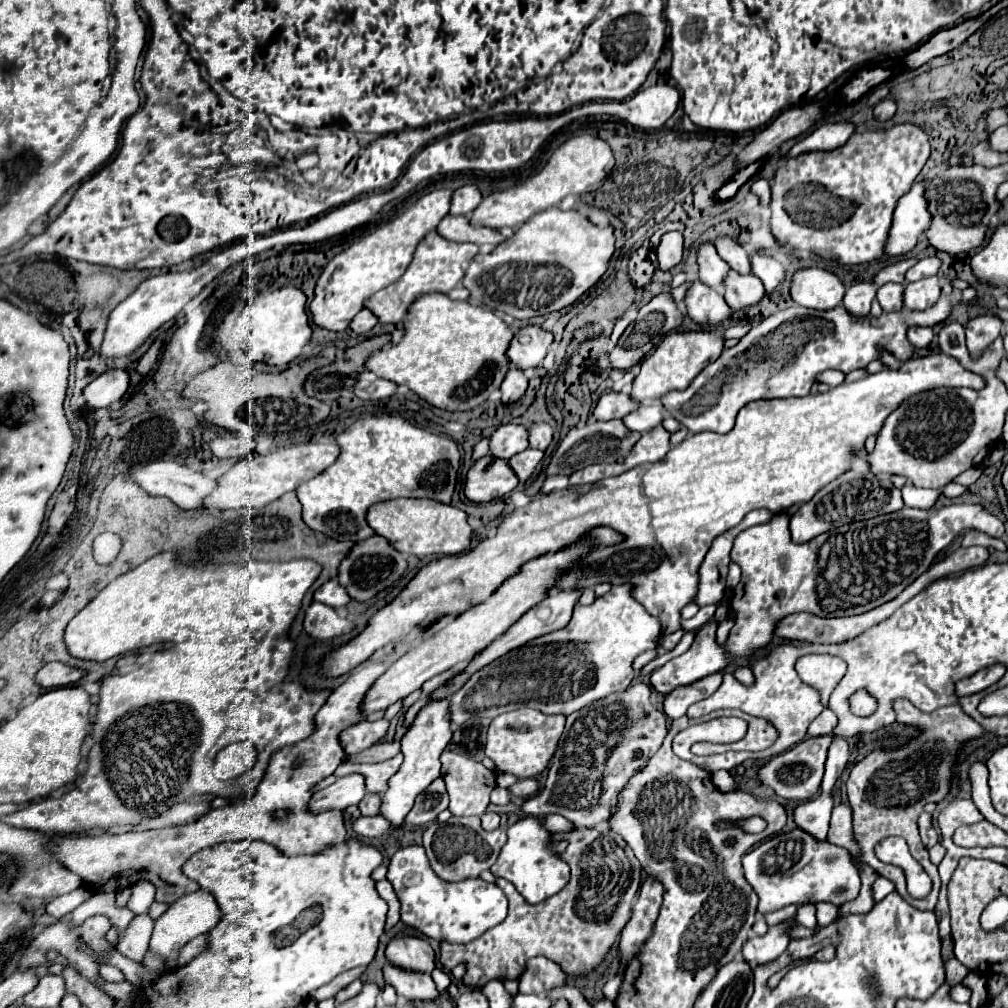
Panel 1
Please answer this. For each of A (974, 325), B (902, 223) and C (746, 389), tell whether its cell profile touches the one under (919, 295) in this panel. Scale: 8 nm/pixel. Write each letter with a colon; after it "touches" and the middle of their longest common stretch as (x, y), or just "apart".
A: apart
B: apart
C: touches (925, 308)

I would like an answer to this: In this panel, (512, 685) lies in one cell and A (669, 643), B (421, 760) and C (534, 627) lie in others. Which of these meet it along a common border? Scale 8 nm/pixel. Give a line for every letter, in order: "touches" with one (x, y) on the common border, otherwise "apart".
A: touches (658, 639)
B: touches (449, 713)
C: touches (514, 648)

